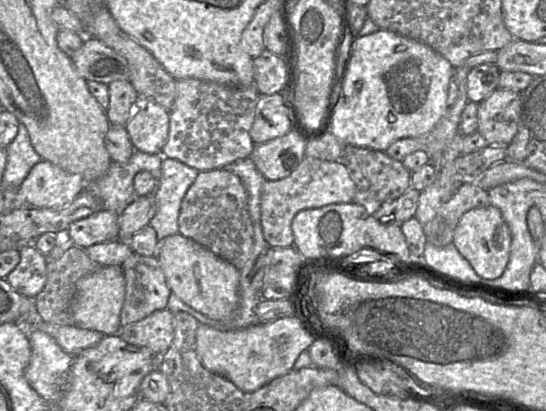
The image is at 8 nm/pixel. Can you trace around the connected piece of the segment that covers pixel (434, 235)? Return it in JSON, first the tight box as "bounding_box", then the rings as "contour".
{"bounding_box":[422,183,489,247],"contour":[[[473,183],[461,184],[436,216],[422,227],[426,242],[438,247],[453,243],[454,230],[461,216],[471,209],[489,205],[487,191]]]}

